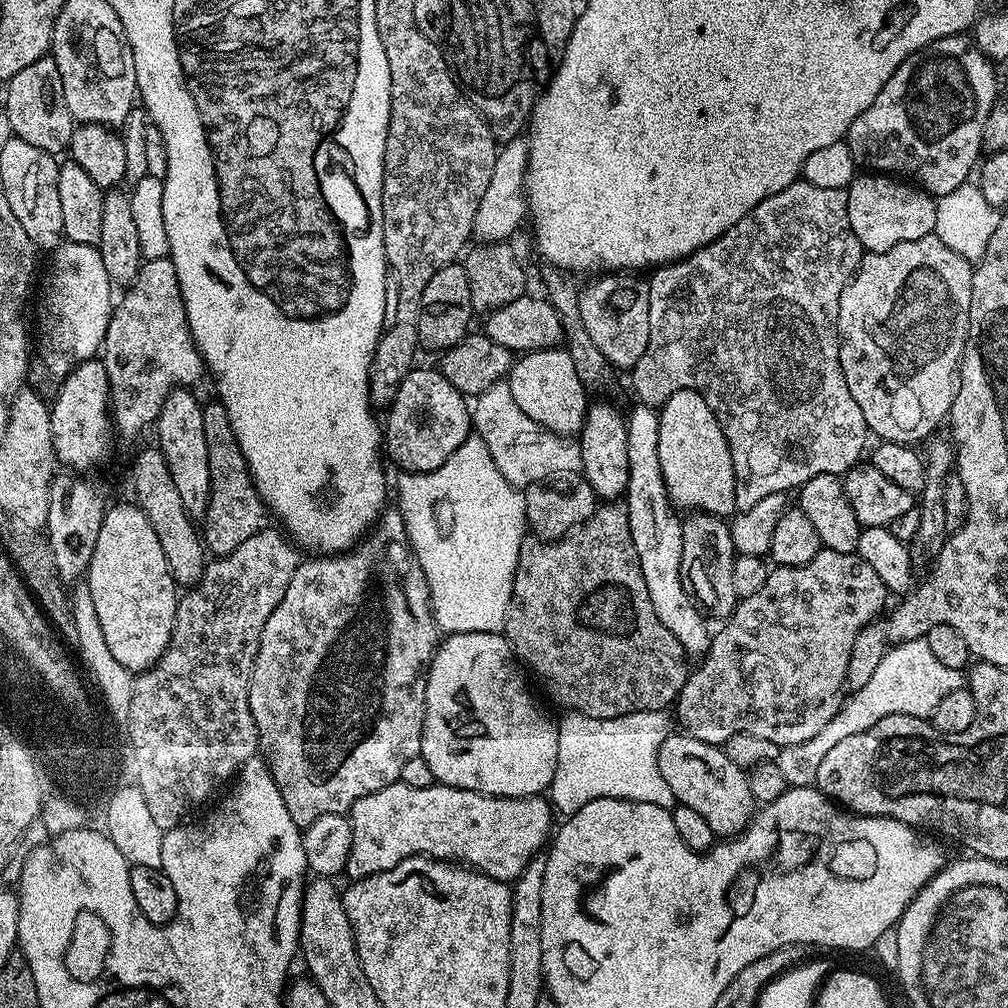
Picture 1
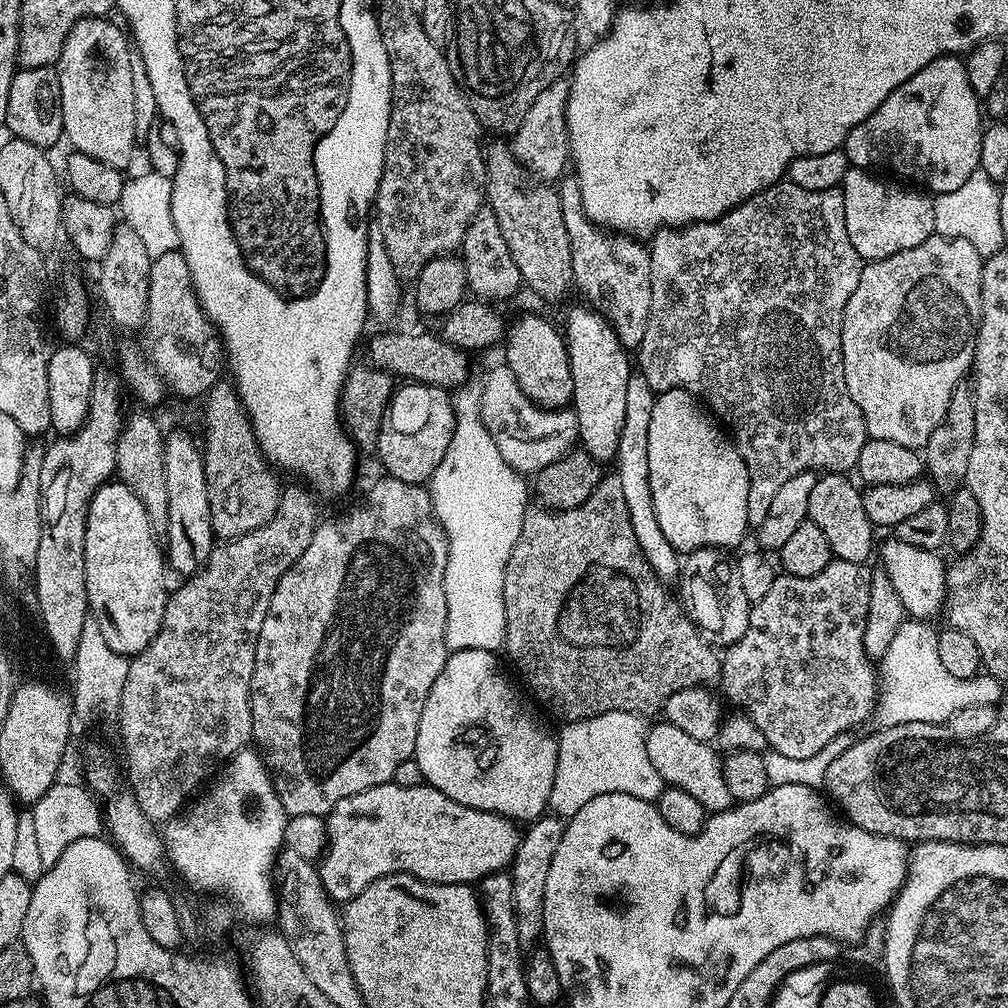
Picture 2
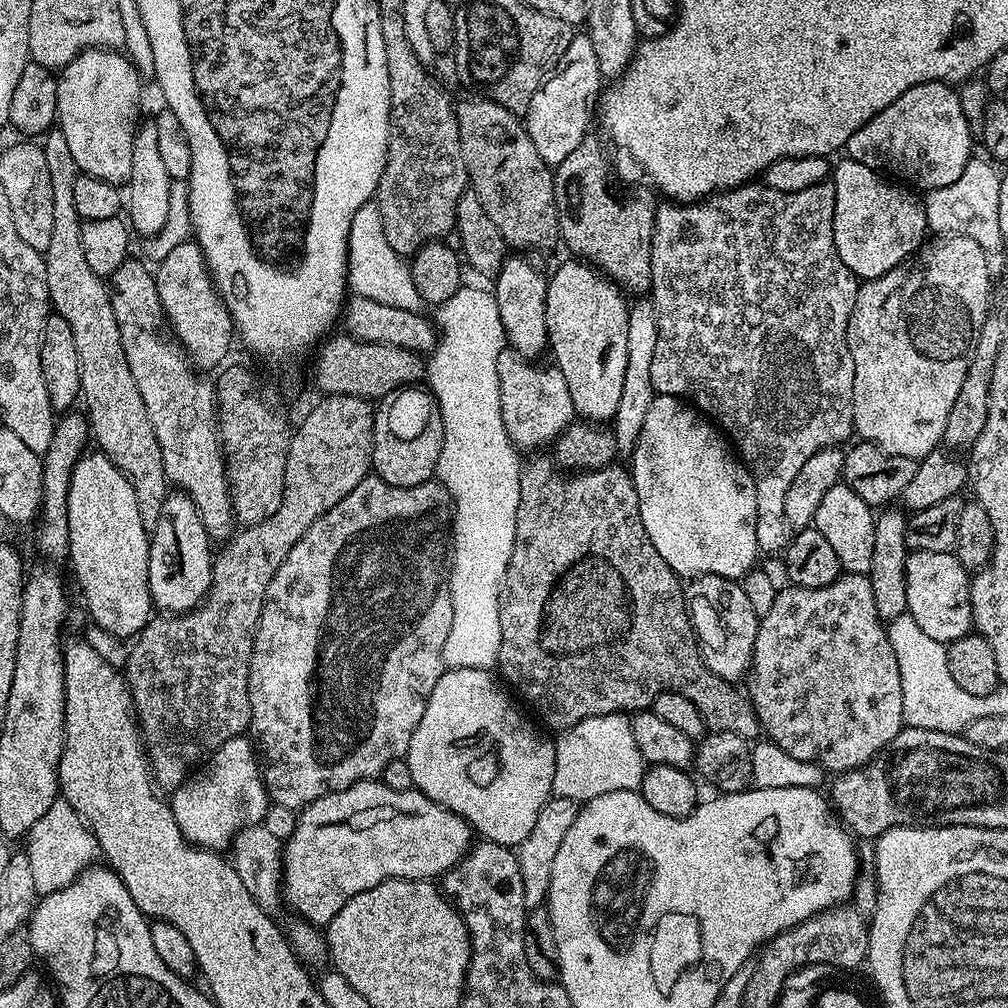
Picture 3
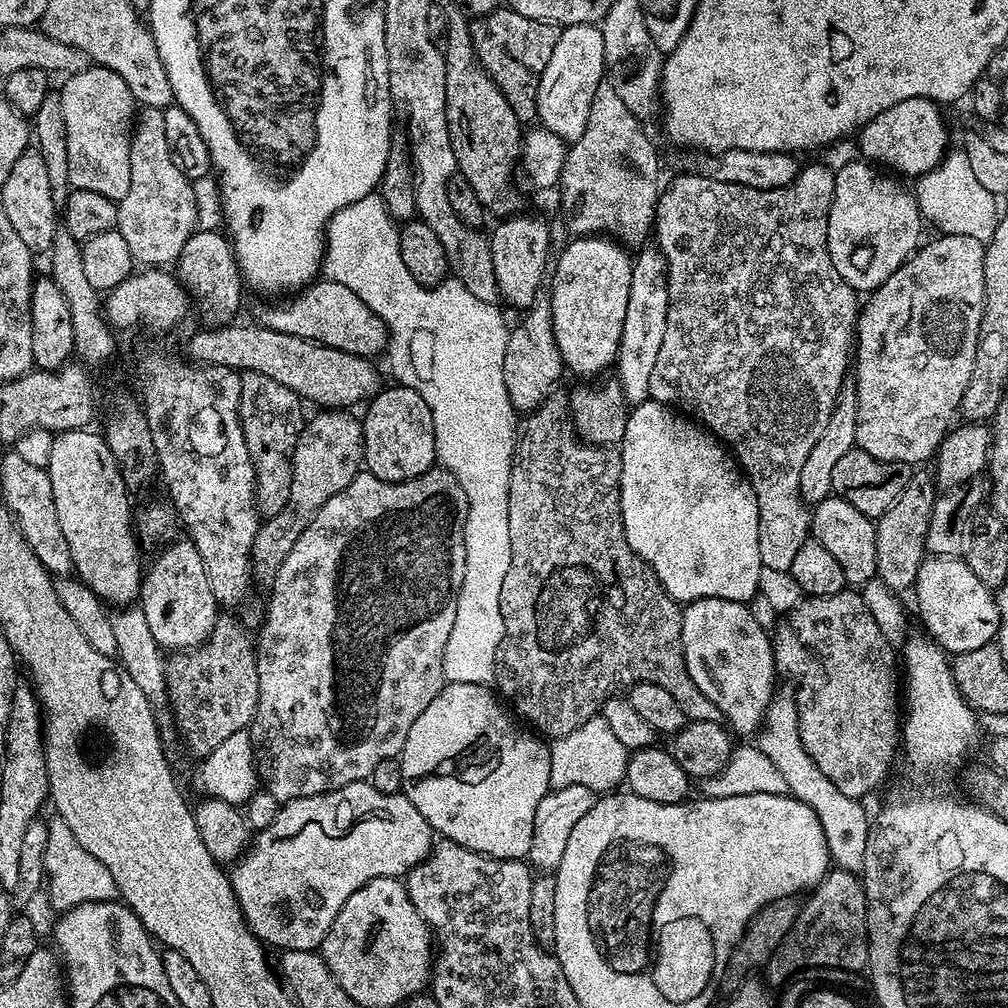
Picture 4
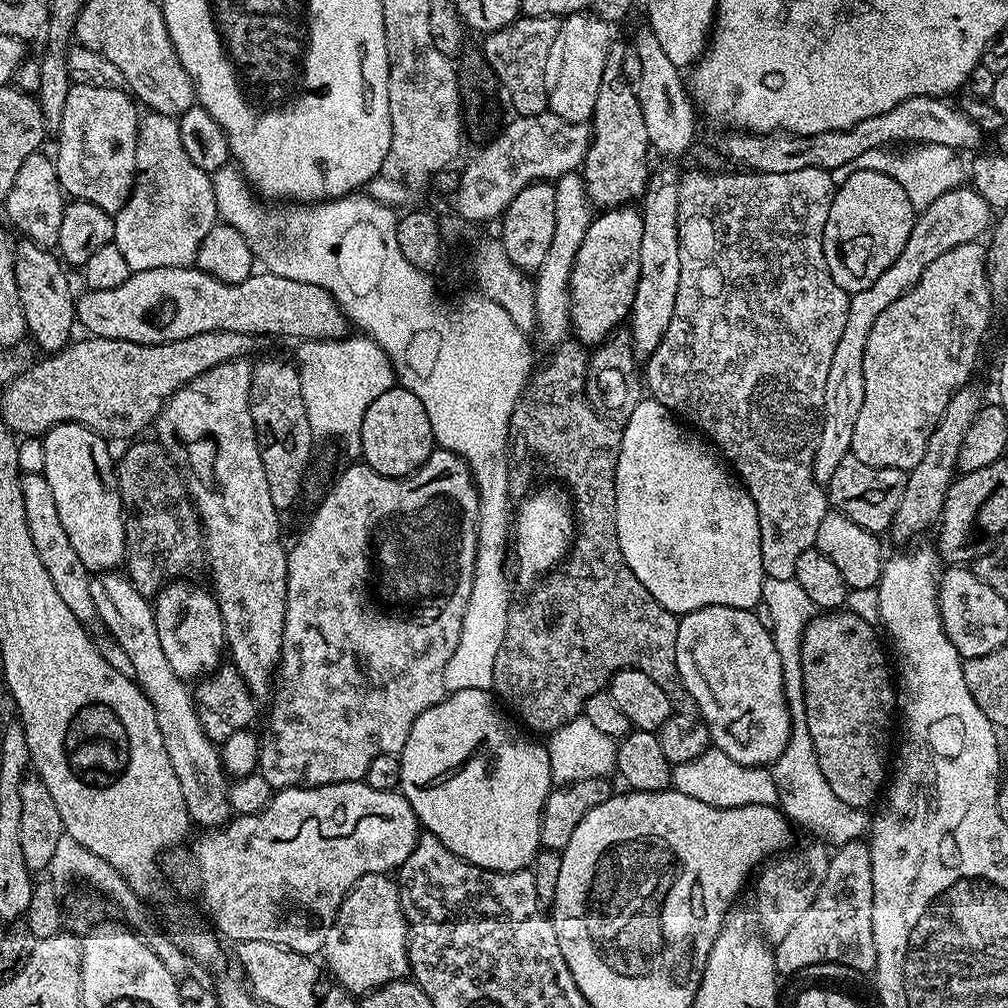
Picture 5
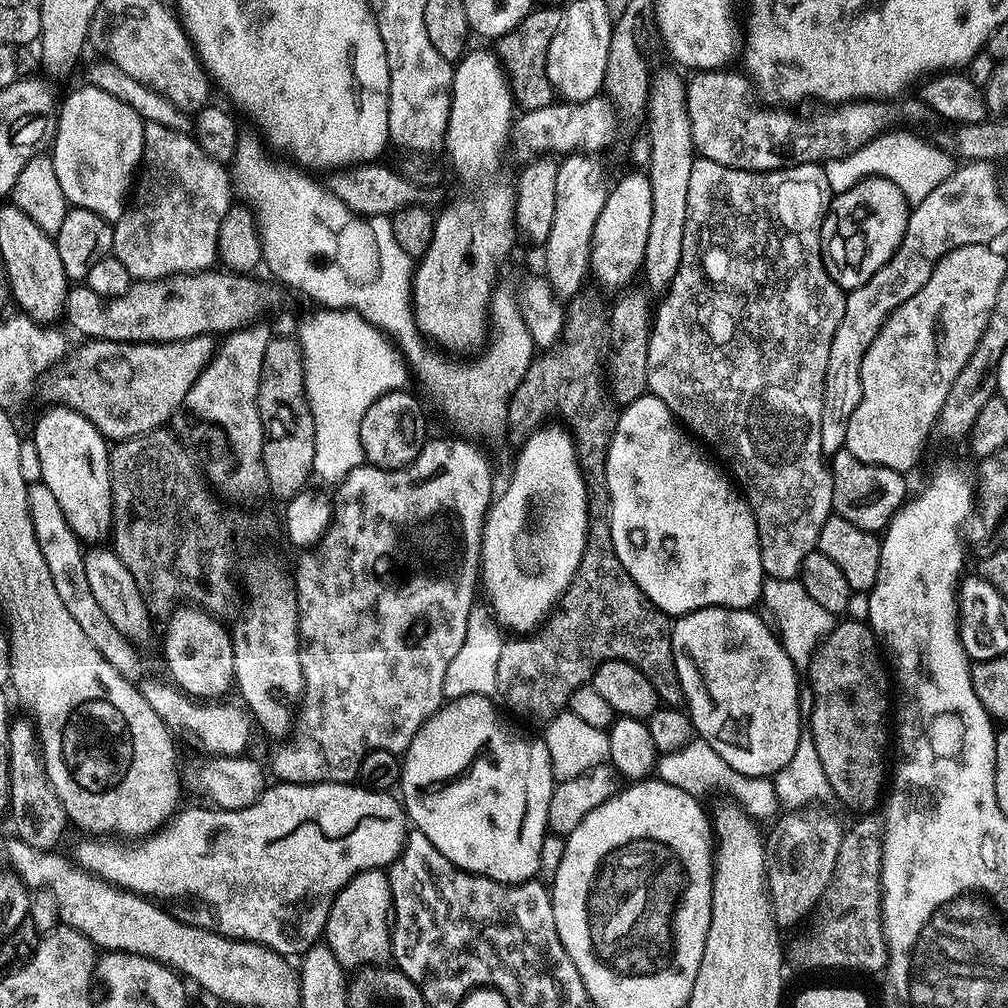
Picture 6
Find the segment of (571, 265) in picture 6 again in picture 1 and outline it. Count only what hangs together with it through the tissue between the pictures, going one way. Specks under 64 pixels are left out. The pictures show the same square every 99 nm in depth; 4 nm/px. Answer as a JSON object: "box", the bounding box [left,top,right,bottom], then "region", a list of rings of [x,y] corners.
{"box":[471,382,582,490],"region":[[[501,382],[487,388],[481,396],[475,397],[471,405],[472,426],[475,435],[486,442],[486,450],[490,450],[490,458],[494,458],[494,466],[515,488],[521,490],[529,484],[547,481],[547,476],[564,476],[567,472],[579,473],[582,469],[580,445],[573,437],[559,436],[556,432],[546,430],[522,414],[518,402],[514,402],[514,394],[510,394],[510,386]]]}

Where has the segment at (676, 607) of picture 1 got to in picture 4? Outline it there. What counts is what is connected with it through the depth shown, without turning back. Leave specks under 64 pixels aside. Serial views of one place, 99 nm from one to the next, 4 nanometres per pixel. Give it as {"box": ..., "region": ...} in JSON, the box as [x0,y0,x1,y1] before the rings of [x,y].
{"box":[614,247,668,406],"region":[[[659,247],[642,248],[632,261],[630,303],[626,306],[626,322],[622,322],[620,352],[614,365],[615,375],[622,386],[622,394],[629,405],[635,406],[649,399],[650,374],[658,359],[658,349],[666,334],[668,317],[668,263]]]}

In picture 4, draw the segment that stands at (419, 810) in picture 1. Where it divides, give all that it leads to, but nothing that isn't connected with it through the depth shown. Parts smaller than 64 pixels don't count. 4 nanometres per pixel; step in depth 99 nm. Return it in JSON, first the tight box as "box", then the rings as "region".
{"box":[230,782,434,952],"region":[[[371,782],[347,784],[333,792],[323,792],[322,794],[314,794],[306,798],[287,801],[274,818],[274,822],[270,826],[259,829],[255,833],[254,839],[249,843],[244,855],[240,857],[238,862],[231,865],[230,879],[232,889],[240,903],[244,921],[248,923],[252,933],[261,942],[268,946],[273,944],[274,947],[280,948],[279,950],[287,950],[289,952],[294,950],[316,952],[326,938],[330,926],[334,926],[334,918],[338,918],[338,910],[342,910],[342,906],[346,906],[346,898],[350,898],[350,894],[354,894],[354,890],[366,886],[366,882],[370,882],[374,878],[403,877],[416,864],[420,864],[425,860],[432,850],[433,843],[434,833],[432,828],[426,822],[426,818],[422,818],[422,814],[418,814],[418,810],[405,796],[402,794],[399,796],[382,794],[378,790],[374,790]]]}

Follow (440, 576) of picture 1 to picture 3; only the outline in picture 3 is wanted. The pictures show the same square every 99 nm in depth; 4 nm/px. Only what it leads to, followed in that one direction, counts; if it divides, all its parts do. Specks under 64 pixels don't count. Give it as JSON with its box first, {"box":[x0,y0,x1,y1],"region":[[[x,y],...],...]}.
{"box":[426,286,520,668],"region":[[[462,286],[445,304],[435,309],[438,346],[426,360],[427,391],[438,402],[442,414],[442,454],[438,454],[436,476],[452,495],[454,505],[454,551],[452,554],[452,605],[454,622],[442,646],[442,658],[448,668],[497,667],[496,655],[502,642],[500,625],[500,585],[504,583],[506,566],[514,550],[514,526],[518,514],[520,470],[518,449],[502,426],[502,406],[498,394],[498,354],[506,346],[502,318],[498,318],[498,302],[491,291]]]}

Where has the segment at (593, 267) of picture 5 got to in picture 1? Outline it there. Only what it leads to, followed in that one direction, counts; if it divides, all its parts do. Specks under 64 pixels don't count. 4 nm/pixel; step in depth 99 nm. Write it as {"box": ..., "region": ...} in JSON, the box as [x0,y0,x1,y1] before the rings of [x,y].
{"box":[578,403,630,502],"region":[[[589,403],[584,426],[578,433],[582,454],[582,476],[592,487],[597,498],[604,502],[616,502],[627,493],[630,478],[630,454],[626,446],[628,425],[625,413],[612,404]]]}

